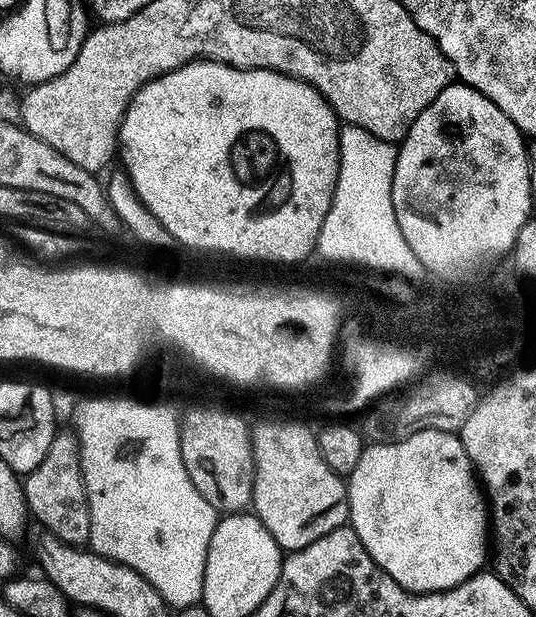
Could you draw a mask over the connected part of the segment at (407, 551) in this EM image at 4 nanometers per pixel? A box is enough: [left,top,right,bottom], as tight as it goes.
[345,429,489,593]

